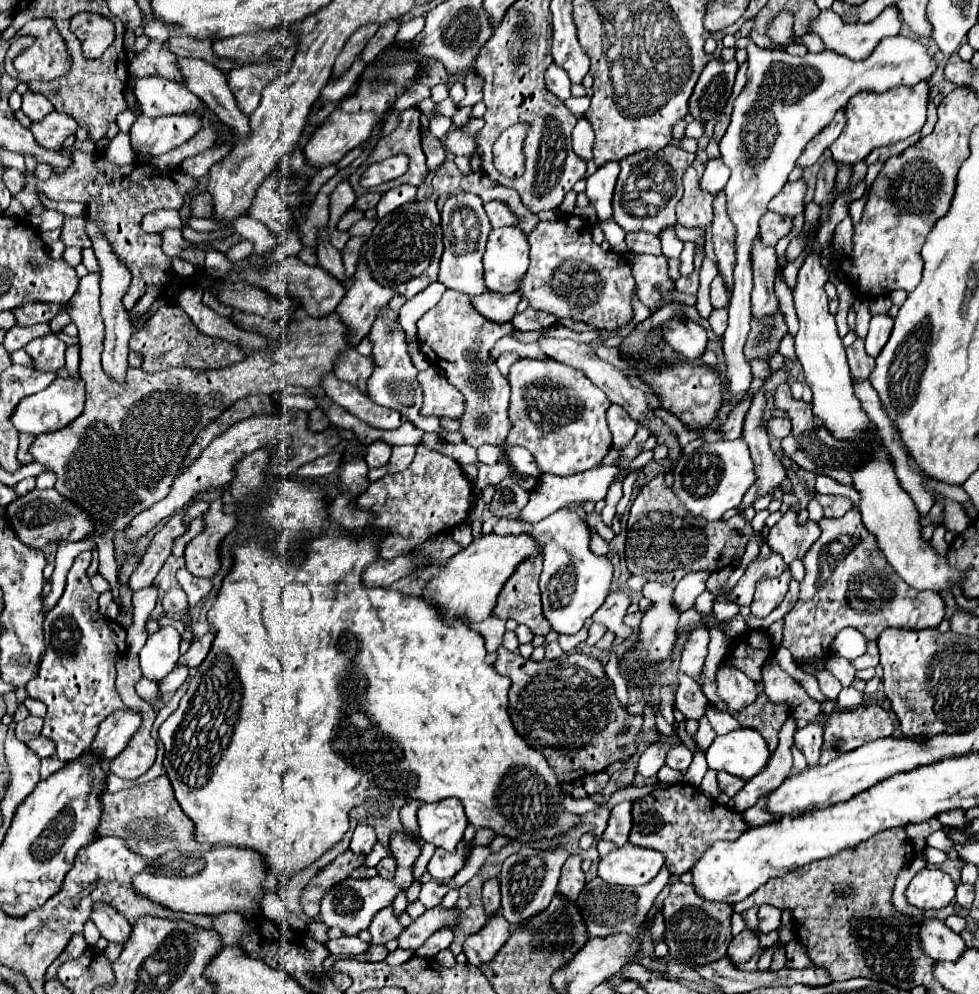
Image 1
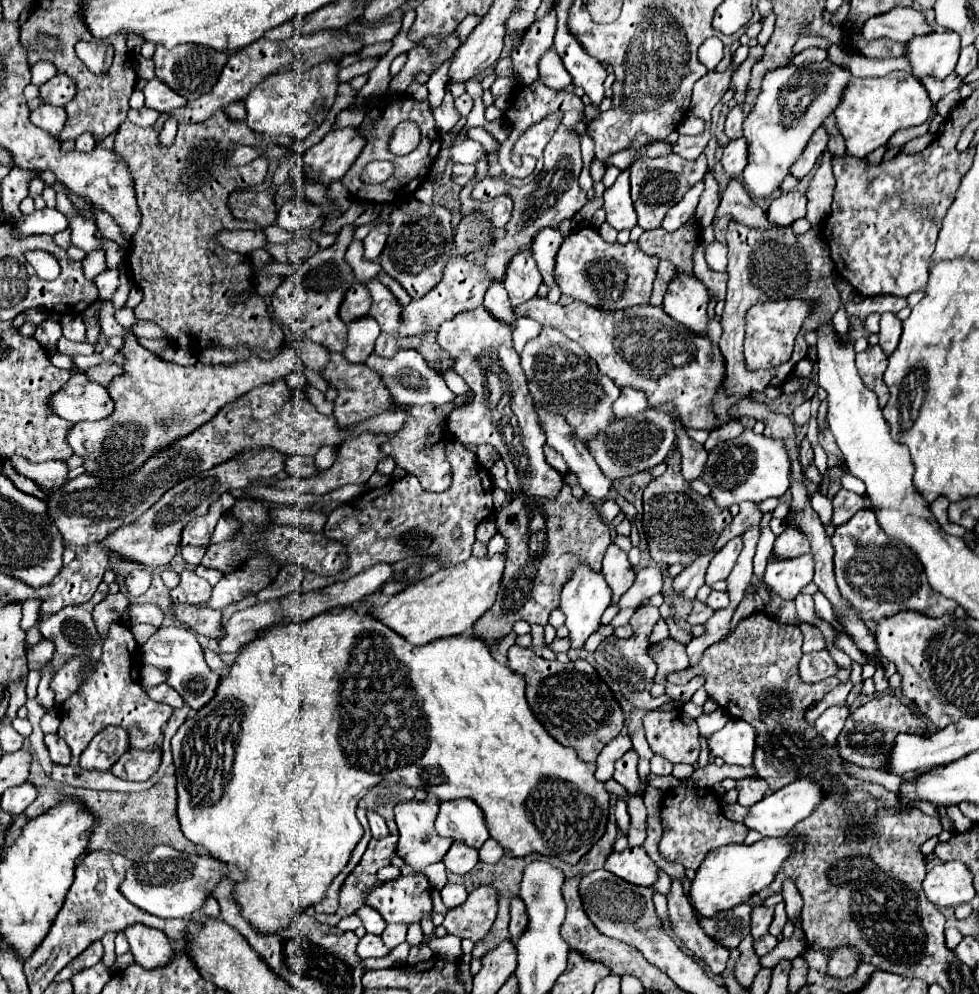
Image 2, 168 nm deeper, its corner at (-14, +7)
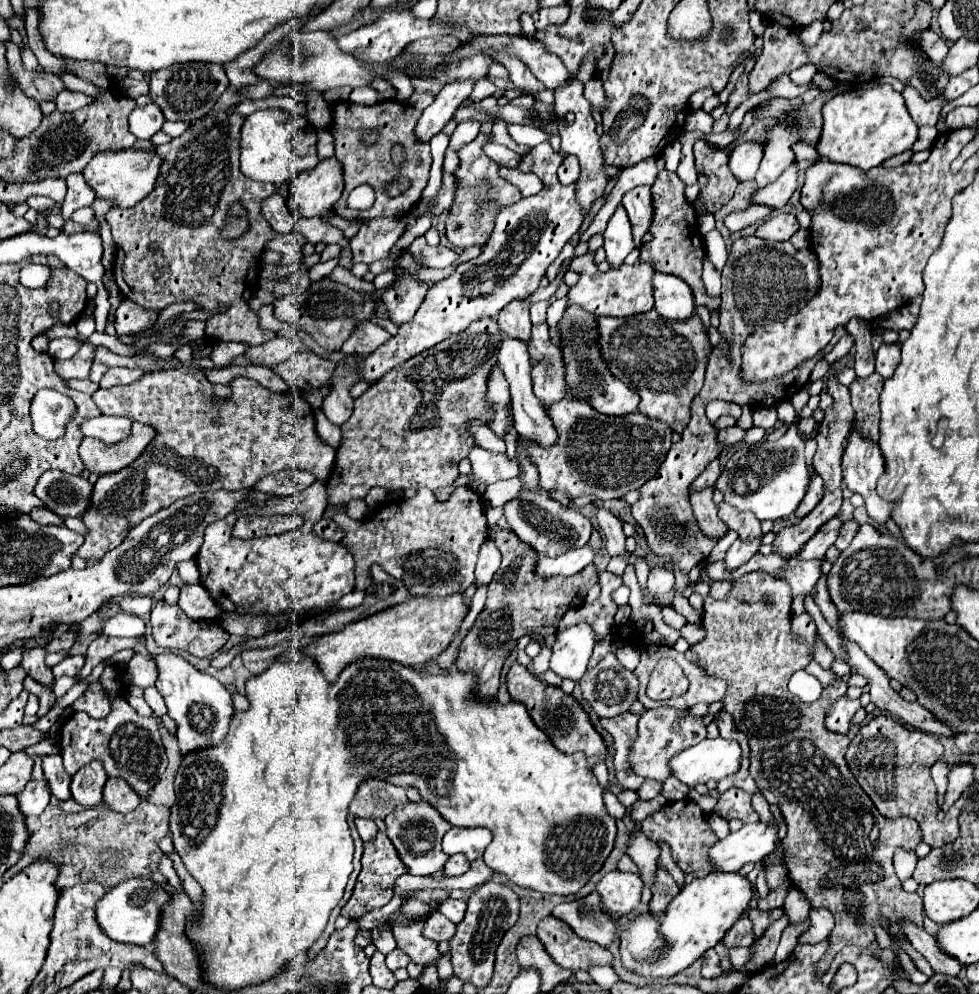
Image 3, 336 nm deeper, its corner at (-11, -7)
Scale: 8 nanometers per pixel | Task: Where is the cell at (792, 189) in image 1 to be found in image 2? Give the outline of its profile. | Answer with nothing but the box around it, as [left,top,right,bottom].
[766,192,806,226]

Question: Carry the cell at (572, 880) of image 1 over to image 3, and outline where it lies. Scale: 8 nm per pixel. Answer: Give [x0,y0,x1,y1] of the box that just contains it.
[537,916,613,974]

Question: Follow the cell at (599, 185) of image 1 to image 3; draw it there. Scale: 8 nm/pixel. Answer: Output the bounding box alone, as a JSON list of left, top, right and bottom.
[603,206,635,266]

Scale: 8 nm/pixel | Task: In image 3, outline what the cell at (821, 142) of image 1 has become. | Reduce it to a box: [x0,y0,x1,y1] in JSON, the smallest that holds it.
[753,162,799,208]

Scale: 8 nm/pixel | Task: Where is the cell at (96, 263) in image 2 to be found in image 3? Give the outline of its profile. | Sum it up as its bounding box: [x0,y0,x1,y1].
[75,314,95,338]

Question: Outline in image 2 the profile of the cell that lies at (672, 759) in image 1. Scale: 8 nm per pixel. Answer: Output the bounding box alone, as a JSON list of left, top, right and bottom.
[644,708,700,764]

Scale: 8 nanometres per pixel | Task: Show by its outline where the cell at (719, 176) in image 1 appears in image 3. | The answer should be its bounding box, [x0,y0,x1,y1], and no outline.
[729,142,761,182]

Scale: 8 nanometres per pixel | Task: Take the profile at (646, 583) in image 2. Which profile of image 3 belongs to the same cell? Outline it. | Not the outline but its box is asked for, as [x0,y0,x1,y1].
[643,566,673,604]

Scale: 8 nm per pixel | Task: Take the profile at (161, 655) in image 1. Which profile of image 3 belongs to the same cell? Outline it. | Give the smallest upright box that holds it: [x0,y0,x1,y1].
[137,647,235,754]

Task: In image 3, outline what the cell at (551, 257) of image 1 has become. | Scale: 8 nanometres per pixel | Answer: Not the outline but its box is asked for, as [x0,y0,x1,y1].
[567,252,653,316]

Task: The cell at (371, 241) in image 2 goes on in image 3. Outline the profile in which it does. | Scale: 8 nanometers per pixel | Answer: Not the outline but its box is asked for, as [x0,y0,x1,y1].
[349,218,403,264]

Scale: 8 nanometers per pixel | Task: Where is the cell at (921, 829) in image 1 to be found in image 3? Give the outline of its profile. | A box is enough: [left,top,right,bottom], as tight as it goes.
[893,850,917,882]

